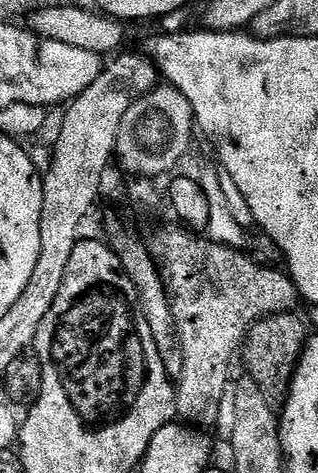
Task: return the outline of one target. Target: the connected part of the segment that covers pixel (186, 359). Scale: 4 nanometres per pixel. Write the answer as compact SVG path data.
M174 224L175 226L167 226L164 230L159 230L155 234L155 239L149 242L149 249L152 257L155 258L159 265L159 269L163 276L163 283L167 289L167 299L171 301L173 308L173 316L177 324L177 332L179 333L179 343L183 345L183 371L181 376L177 379L177 389L175 392L175 409L178 417L184 423L190 424L196 428L214 427L218 420L218 413L220 412L221 399L224 397L225 386L232 381L231 377L231 361L236 361L237 355L243 349L243 343L247 341L247 333L251 331L252 326L256 322L267 318L270 314L282 314L284 312L291 312L296 309L295 305L300 305L301 295L295 286L295 281L291 278L290 273L284 272L282 269L274 266L262 266L253 261L250 254L244 252L242 249L235 249L233 247L225 246L219 242L212 241L207 236L200 236L198 233L192 232L182 225Z

